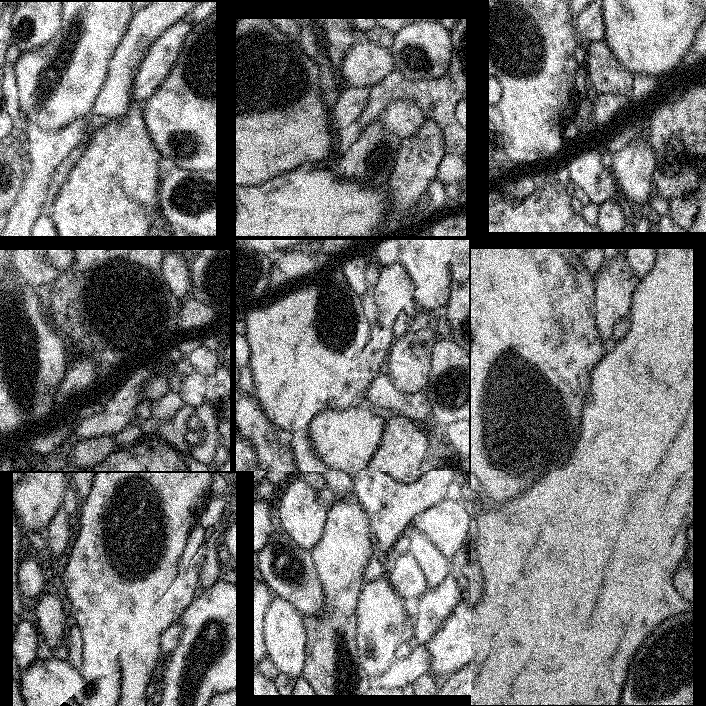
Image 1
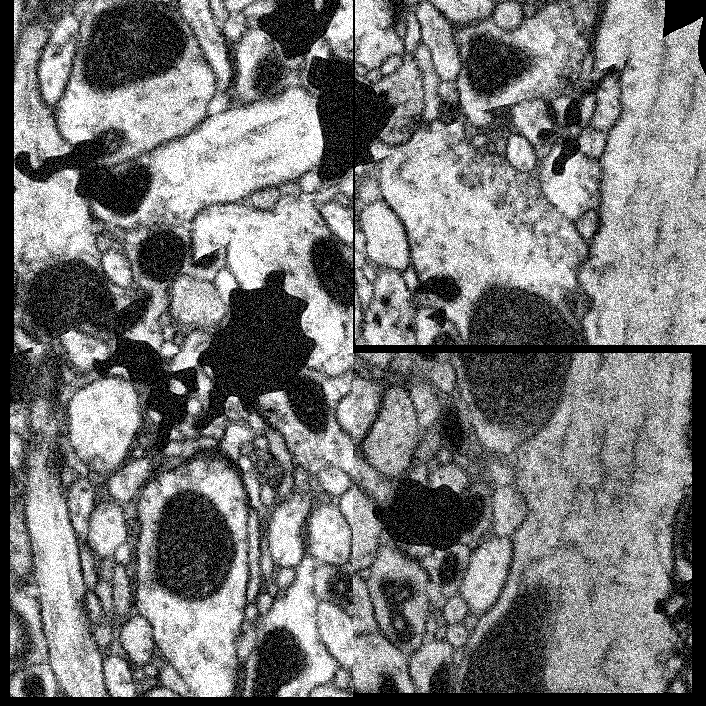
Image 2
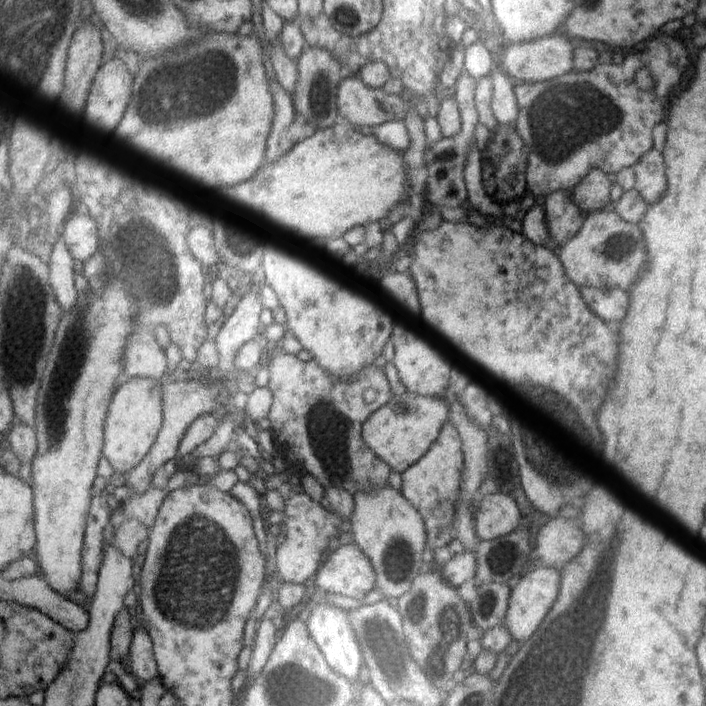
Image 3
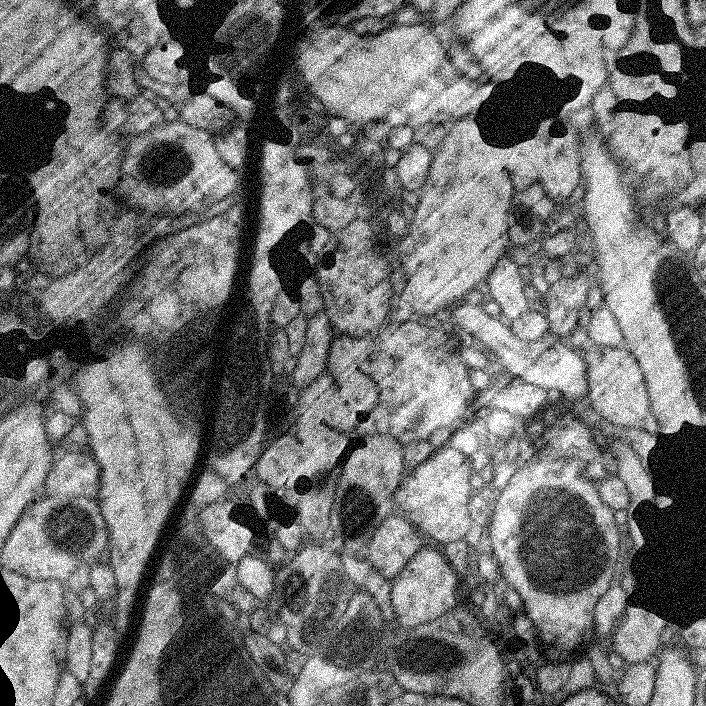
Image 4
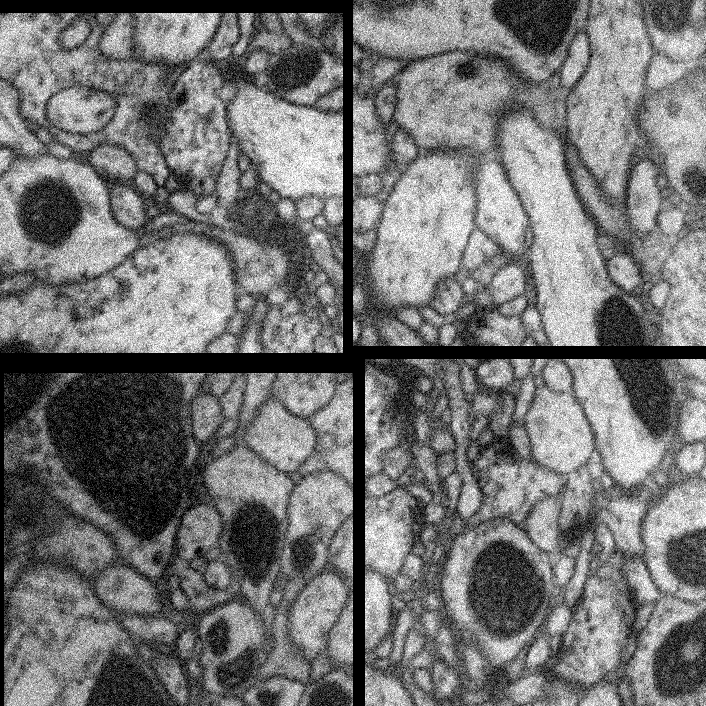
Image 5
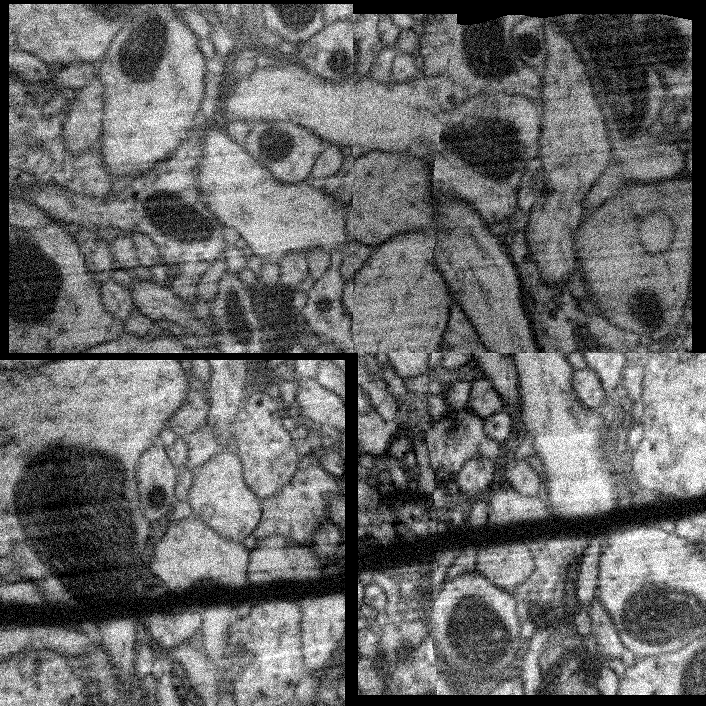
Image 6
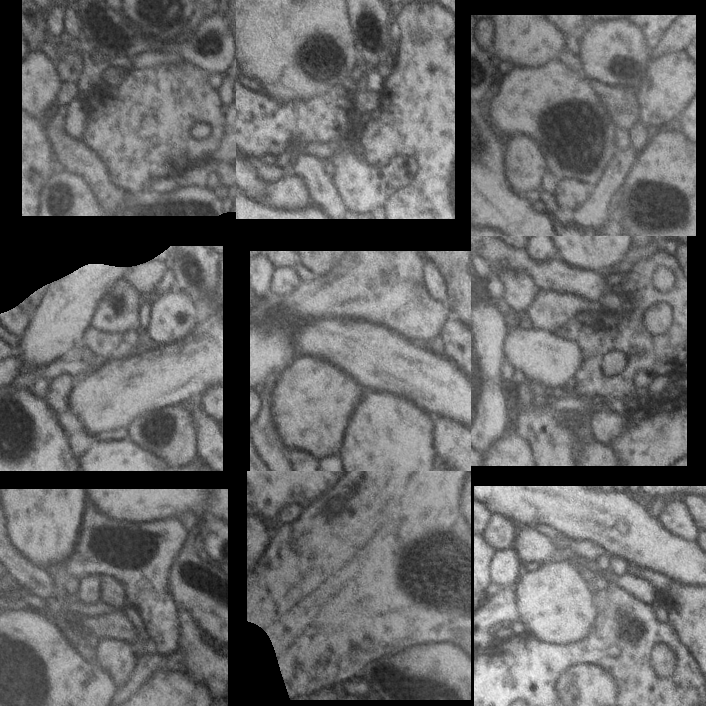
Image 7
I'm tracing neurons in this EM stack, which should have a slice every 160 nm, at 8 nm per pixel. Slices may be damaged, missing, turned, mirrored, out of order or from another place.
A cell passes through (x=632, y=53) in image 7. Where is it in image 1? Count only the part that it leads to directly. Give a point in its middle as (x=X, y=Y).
(x=334, y=670)

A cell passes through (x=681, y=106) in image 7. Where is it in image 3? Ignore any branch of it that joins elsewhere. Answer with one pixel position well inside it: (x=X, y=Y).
(x=310, y=528)

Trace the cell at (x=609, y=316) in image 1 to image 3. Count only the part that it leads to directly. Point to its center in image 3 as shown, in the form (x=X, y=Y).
(x=607, y=252)

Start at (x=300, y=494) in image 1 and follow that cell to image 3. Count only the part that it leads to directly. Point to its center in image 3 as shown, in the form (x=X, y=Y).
(x=347, y=571)

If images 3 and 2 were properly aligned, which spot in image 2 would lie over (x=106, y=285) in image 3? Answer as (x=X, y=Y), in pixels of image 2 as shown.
(x=36, y=316)

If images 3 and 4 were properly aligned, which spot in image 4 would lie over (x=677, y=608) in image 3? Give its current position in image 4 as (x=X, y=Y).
(x=134, y=558)

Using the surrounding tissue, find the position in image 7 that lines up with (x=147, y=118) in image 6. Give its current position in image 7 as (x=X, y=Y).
(x=40, y=465)

